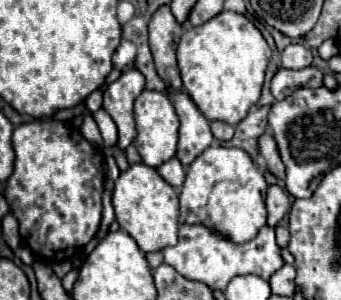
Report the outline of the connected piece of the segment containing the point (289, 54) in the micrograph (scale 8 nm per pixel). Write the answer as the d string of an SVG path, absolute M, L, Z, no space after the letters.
M289 44L281 52L281 62L283 62L283 68L299 70L299 68L311 66L313 56L311 56L311 50L305 44Z

